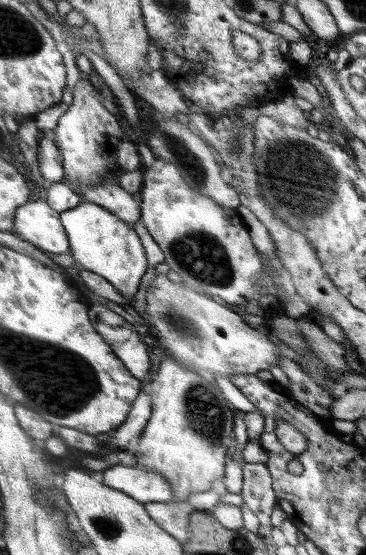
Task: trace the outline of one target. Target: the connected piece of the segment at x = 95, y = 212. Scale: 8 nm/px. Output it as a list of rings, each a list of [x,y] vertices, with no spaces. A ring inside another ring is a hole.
[[[83,201],[77,207],[63,211],[61,220],[70,239],[70,254],[74,261],[81,269],[104,277],[124,297],[125,302],[132,303],[141,277],[148,270],[145,250],[133,226],[91,201]]]

